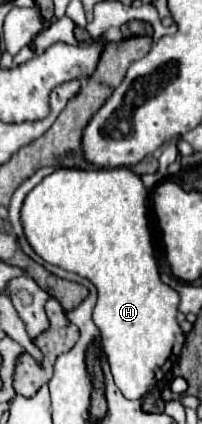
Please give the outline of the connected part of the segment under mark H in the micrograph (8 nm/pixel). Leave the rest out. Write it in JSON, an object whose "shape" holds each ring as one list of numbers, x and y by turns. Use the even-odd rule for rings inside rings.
{"shape":[[57,169,25,199,21,209,25,237,33,251,51,265,93,281,99,291,93,321,101,331,101,345,119,391,127,399,143,399,177,363,185,333,175,315,179,295,163,285,157,271,153,235,149,227,147,189,131,169]]}

